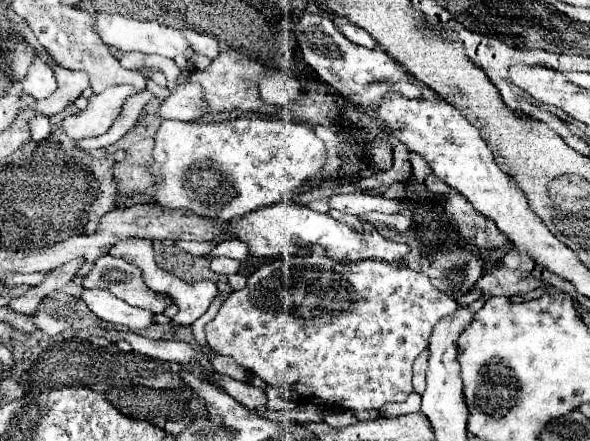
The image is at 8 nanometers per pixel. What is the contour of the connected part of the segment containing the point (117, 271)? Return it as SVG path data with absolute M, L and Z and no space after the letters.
M111 255L99 257L89 275L83 277L81 285L85 289L107 289L125 303L151 309L153 313L163 313L163 309L171 303L169 299L161 299L155 291L147 289L137 267Z

